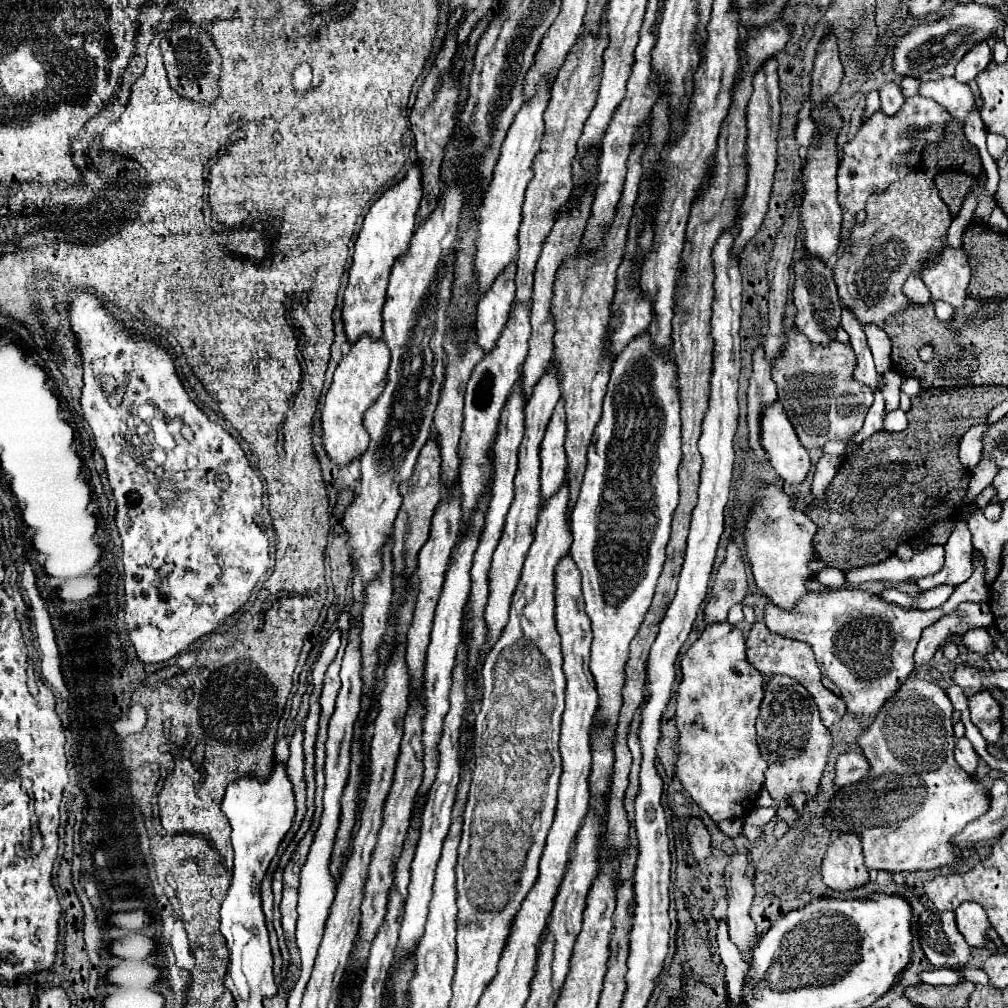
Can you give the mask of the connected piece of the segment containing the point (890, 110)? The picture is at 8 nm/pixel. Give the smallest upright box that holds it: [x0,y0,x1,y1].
[881,81,905,115]

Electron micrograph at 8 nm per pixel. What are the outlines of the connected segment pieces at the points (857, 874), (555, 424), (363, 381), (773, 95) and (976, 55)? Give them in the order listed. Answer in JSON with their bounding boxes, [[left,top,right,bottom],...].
[[821,831,869,891],[541,401,567,507],[321,335,389,465],[733,59,779,253],[955,43,991,83]]

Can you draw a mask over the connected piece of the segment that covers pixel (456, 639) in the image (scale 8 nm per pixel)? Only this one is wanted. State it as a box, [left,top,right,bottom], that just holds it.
[413,493,489,817]

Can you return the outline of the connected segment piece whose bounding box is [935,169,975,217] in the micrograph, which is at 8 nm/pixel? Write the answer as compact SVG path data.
M941 171L935 177L935 185L939 189L941 199L945 201L945 205L949 207L951 215L955 217L961 209L961 203L965 199L965 193L971 189L971 185L975 183L973 175L965 175L963 171Z

